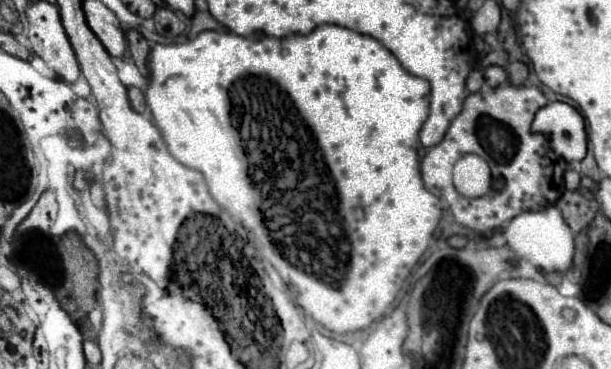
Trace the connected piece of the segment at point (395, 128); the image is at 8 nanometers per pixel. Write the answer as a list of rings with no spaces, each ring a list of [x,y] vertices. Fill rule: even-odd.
[[[321,25],[309,35],[289,35],[285,39],[265,35],[249,39],[227,31],[203,31],[193,41],[181,45],[153,45],[145,99],[155,125],[165,137],[169,153],[185,167],[203,173],[213,199],[247,231],[257,255],[267,259],[279,271],[295,301],[311,319],[333,333],[353,333],[367,329],[373,321],[385,315],[407,275],[427,249],[441,219],[441,201],[425,189],[419,171],[419,131],[429,115],[429,83],[425,79],[409,75],[393,53],[389,53],[389,49],[385,49],[377,39],[339,25]],[[273,191],[279,193],[275,203]]]

